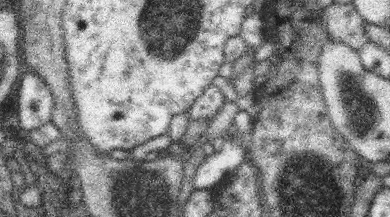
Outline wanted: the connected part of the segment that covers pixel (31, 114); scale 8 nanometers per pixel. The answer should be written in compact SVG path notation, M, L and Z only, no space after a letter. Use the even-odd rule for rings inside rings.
M24 70L18 86L18 117L20 127L28 133L51 122L53 99L46 81L32 70Z

